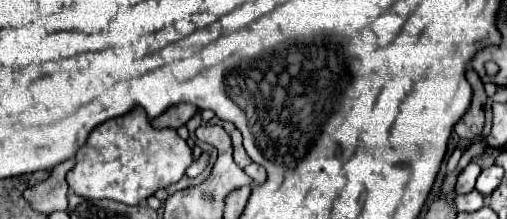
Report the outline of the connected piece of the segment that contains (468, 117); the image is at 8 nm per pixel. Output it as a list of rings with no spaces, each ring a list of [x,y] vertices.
[[[469,66],[467,68],[467,80],[473,88],[473,98],[471,98],[471,106],[469,110],[463,114],[463,118],[455,124],[455,132],[461,136],[461,138],[467,138],[467,140],[477,140],[481,136],[481,130],[483,130],[483,124],[485,124],[485,112],[483,112],[483,106],[485,106],[485,100],[487,100],[487,94],[483,90],[483,82],[479,80],[479,76],[475,74],[475,70]]]

